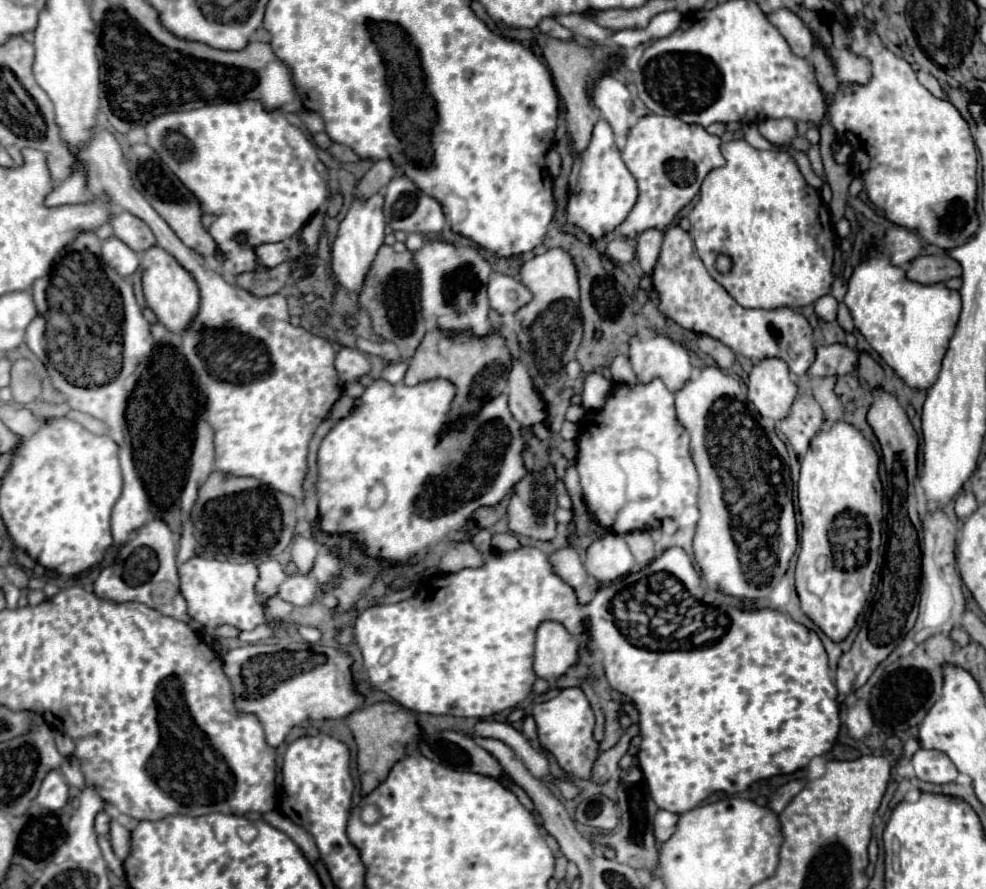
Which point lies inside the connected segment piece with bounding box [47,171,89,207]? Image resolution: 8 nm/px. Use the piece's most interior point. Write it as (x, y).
(73, 190)

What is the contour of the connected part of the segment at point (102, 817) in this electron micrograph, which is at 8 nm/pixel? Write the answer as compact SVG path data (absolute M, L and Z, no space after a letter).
M101 811L99 817L95 817L95 831L97 831L97 835L107 835L109 833L109 825L111 825L111 817L105 811Z

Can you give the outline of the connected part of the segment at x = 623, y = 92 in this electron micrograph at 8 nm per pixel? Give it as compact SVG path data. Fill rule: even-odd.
M605 75L593 85L593 101L599 107L603 119L607 119L619 139L625 139L631 129L633 101L629 89L611 75Z

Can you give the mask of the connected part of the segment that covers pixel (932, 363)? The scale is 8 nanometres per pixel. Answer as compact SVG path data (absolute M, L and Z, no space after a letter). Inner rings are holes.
M869 251L869 259L859 263L849 279L849 289L845 295L845 303L851 311L855 327L863 333L867 343L885 359L889 367L915 389L929 389L939 375L943 353L947 351L947 341L955 331L959 321L959 293L947 289L943 283L939 285L915 285L905 277L905 269L893 267L889 255L875 255Z

